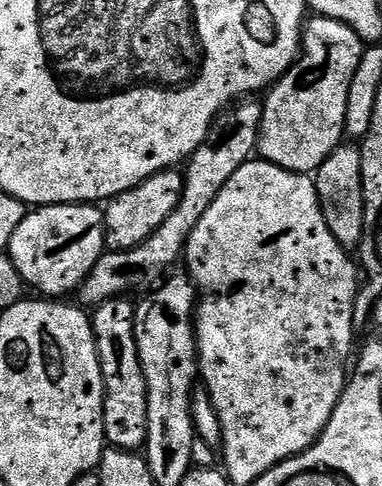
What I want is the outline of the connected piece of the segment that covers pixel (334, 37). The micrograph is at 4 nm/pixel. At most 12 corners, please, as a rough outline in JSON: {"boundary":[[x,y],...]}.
{"boundary":[[314,16],[263,105],[259,153],[312,174],[342,144],[366,51]]}

